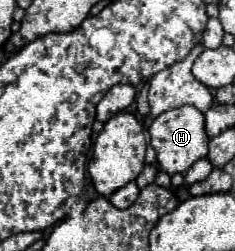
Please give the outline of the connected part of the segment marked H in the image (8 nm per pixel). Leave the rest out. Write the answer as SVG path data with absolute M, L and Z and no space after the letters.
M184 105L178 109L170 109L156 117L148 129L150 143L158 157L160 171L174 175L174 173L186 173L194 161L208 155L208 135L204 131L204 115L194 109L192 105Z

